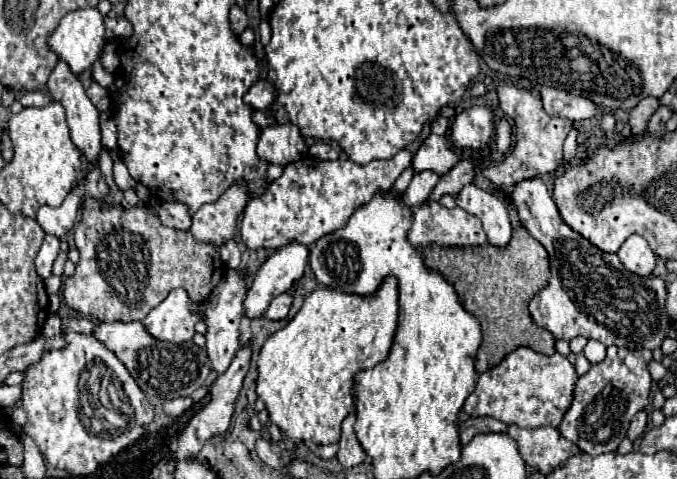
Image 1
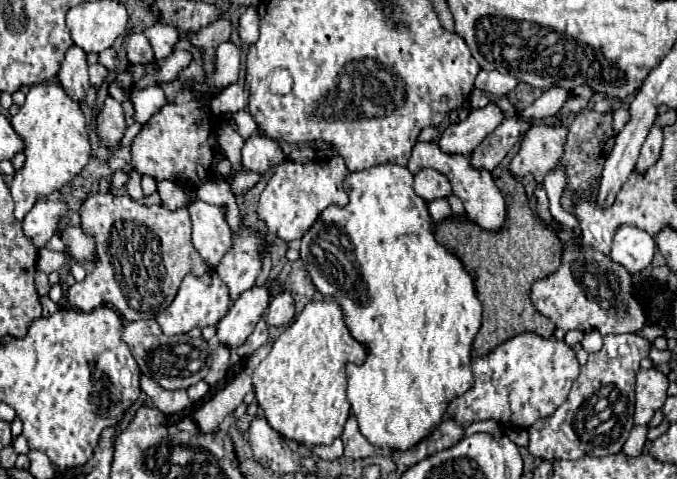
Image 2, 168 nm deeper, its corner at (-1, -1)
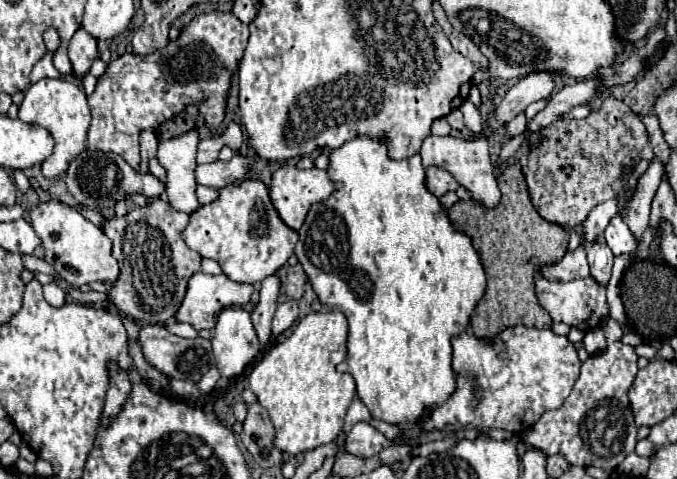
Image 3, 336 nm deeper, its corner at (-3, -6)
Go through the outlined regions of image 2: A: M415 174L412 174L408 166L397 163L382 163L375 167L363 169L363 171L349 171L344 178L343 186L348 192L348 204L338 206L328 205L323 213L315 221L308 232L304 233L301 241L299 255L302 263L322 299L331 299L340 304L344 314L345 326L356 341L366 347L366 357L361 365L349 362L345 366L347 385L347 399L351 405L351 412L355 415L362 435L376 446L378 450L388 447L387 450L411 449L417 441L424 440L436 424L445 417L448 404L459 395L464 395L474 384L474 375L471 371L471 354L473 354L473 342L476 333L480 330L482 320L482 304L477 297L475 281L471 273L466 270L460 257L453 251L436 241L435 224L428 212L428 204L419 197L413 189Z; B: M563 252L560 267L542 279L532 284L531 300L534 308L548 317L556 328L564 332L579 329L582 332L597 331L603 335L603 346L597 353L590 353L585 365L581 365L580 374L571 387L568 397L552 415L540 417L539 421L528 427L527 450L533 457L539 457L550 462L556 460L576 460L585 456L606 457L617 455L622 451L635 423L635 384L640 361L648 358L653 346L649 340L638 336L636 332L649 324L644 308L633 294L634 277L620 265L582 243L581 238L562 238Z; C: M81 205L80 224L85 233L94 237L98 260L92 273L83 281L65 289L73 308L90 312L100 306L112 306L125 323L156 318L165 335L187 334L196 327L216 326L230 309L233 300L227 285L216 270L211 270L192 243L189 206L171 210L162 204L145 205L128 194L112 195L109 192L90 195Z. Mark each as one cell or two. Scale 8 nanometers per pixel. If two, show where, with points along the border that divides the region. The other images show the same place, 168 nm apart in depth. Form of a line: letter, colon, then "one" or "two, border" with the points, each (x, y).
A: one
B: two, border (635, 334), (633, 332), (610, 332), (603, 336)
C: two, border (210, 270), (208, 269), (199, 275), (188, 274), (181, 281), (170, 304), (156, 318)

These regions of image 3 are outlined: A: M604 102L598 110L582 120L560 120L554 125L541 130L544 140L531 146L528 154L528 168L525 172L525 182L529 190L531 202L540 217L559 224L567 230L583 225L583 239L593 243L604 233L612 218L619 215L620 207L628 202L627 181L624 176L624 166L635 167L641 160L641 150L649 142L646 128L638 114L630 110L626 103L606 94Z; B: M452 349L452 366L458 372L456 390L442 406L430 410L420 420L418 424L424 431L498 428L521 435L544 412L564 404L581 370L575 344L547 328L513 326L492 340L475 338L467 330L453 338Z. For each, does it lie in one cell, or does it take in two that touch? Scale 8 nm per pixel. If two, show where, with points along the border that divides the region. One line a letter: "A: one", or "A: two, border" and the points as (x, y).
A: two, border (620, 206), (619, 197), (615, 194), (598, 203), (587, 214), (583, 224)
B: one

